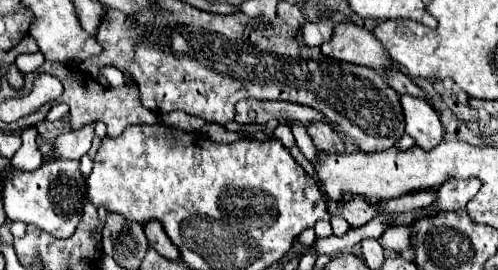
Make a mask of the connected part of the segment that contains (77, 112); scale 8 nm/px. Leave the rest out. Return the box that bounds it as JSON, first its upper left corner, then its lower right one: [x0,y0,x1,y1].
[24,62,158,138]

